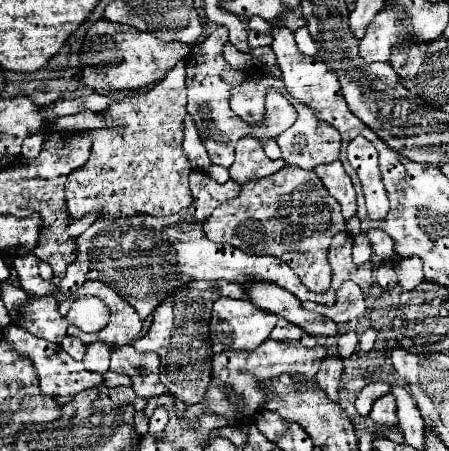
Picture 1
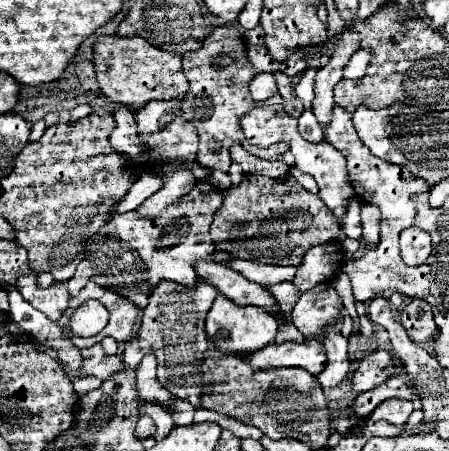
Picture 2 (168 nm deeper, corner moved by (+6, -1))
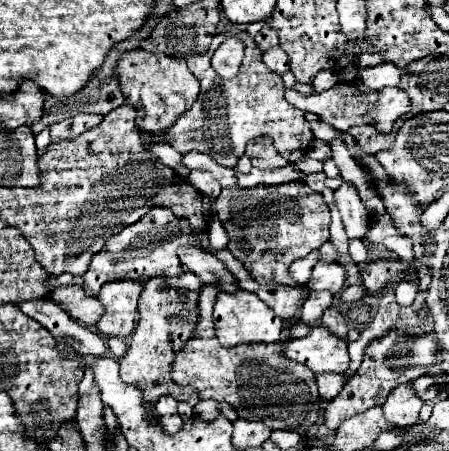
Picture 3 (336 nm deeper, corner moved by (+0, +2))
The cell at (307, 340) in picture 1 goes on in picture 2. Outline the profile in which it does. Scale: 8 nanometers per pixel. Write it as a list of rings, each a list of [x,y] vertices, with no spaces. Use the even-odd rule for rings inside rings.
[[[285,321],[285,323],[279,325],[275,341],[297,341],[297,343],[303,343],[305,337],[297,331],[297,327],[293,327],[289,321]]]

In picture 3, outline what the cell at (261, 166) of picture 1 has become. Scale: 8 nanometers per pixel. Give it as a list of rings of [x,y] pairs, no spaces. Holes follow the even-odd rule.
[[[259,136],[247,144],[245,154],[251,158],[255,168],[281,168],[287,164],[283,156],[275,150],[273,140],[269,136]]]

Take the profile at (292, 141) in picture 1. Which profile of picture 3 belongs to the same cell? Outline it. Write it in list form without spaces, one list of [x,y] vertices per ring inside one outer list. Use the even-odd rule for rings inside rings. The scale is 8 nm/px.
[[[343,184],[335,192],[335,204],[343,216],[347,236],[363,240],[363,236],[369,232],[369,226],[371,226],[371,214],[363,206],[355,188],[351,188],[349,184]]]

